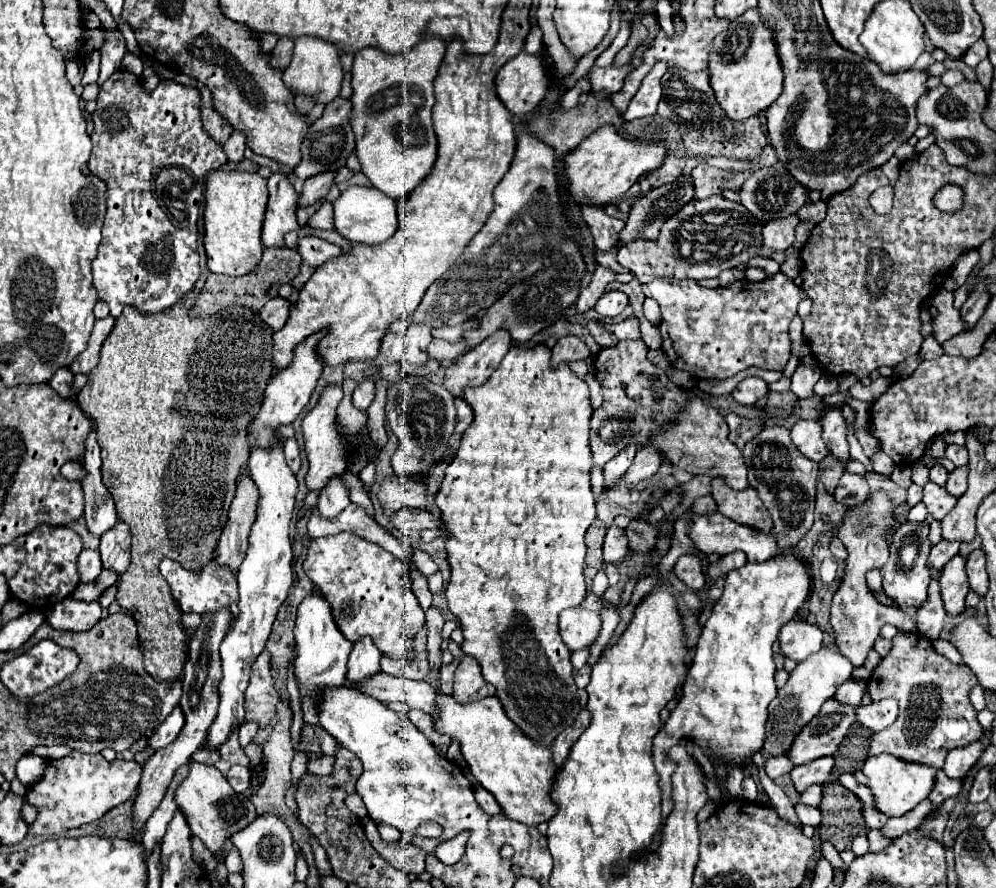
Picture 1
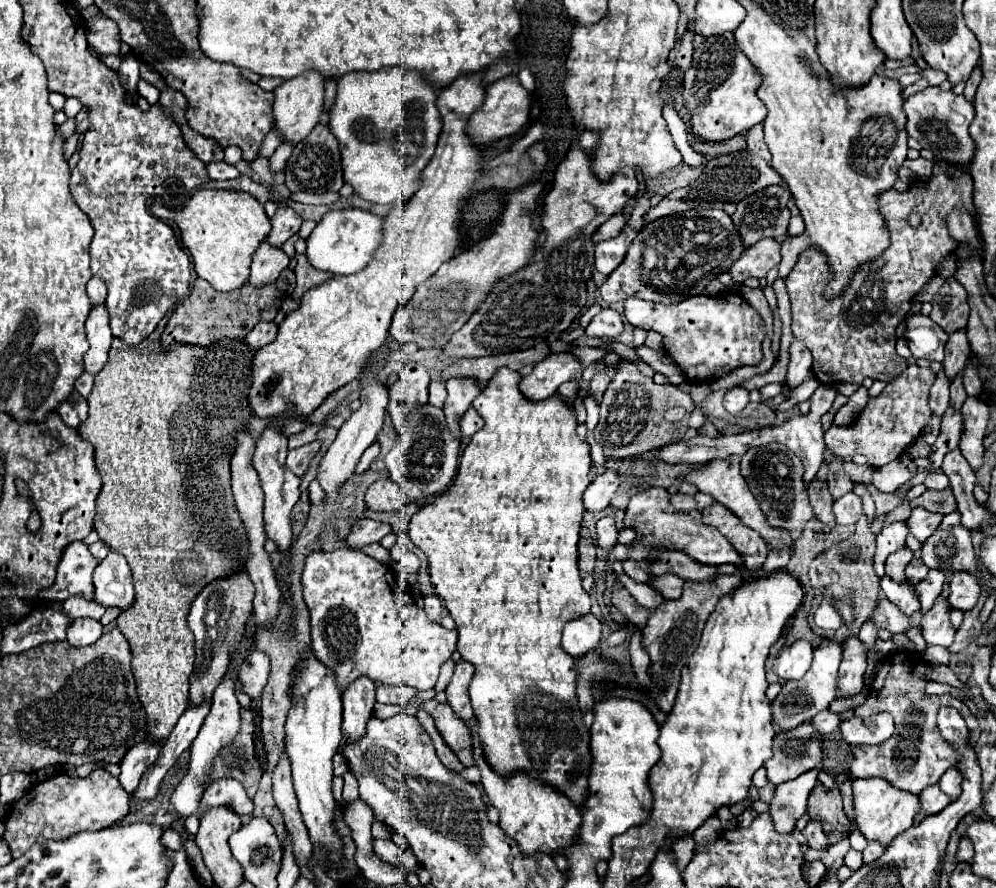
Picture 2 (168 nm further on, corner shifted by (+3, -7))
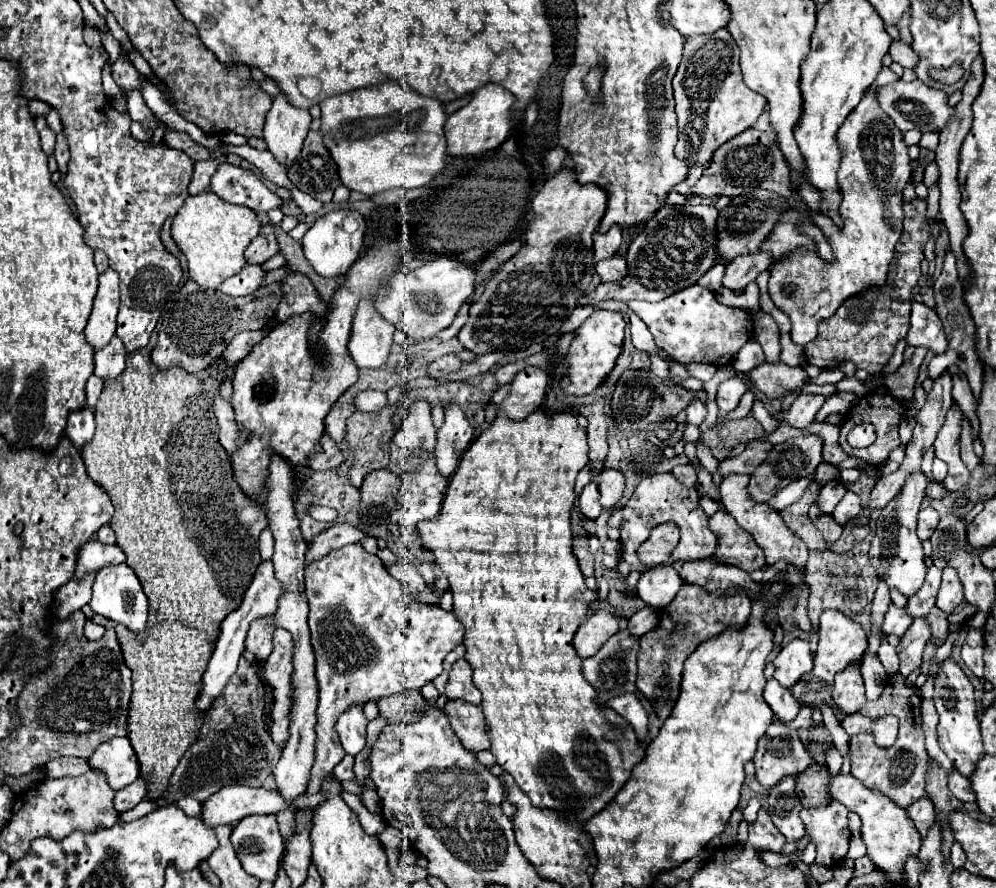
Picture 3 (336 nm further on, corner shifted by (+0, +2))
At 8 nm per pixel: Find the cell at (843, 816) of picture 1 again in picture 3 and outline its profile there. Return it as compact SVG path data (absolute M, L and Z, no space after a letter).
M809 766L805 772L797 774L797 794L803 802L805 808L817 808L817 806L829 806L831 796L829 796L829 780L831 774L825 766Z

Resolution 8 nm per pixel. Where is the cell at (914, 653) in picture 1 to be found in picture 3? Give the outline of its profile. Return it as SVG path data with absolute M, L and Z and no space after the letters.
M891 674L883 688L883 694L875 702L867 702L861 708L861 714L895 714L899 718L899 736L891 748L879 748L873 744L871 736L851 738L851 774L859 778L865 786L877 788L895 800L899 806L907 808L921 796L925 796L927 772L933 766L931 756L925 750L925 734L921 726L921 694L915 684L907 684L907 678Z

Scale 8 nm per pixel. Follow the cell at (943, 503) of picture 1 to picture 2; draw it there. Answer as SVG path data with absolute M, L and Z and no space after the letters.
M914 507L914 509L912 509L912 515L910 515L910 519L908 519L910 533L912 533L920 543L924 543L924 541L938 529L938 525L942 523L942 517L944 517L944 515L926 511L924 507Z

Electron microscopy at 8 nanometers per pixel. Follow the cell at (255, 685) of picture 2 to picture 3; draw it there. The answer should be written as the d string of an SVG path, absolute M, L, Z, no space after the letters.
M273 618L253 620L247 632L245 648L255 654L257 662L265 662L265 658L269 658L271 654L271 632L273 632Z

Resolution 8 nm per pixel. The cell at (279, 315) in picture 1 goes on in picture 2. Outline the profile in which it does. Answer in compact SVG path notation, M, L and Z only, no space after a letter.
M260 321L246 337L246 345L252 349L252 351L258 351L260 347L264 347L266 343L274 341L276 339L276 331L278 331L278 325L274 321L266 323L266 321Z

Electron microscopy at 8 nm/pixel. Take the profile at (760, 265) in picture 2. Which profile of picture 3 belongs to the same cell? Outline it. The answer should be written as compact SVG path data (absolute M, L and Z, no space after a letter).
M765 252L737 256L737 260L731 260L727 264L727 270L723 276L723 286L729 290L743 290L763 270L769 270L769 256L765 256Z

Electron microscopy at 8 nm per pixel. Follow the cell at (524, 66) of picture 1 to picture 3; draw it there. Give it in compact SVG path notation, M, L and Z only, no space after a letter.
M485 84L475 90L471 102L457 112L453 112L445 122L445 136L447 136L447 154L451 156L473 156L487 150L493 150L505 142L513 124L513 104L515 96L501 88L499 84Z

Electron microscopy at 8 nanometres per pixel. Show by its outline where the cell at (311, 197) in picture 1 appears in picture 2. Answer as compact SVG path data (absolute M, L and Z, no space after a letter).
M282 205L276 215L272 217L272 231L268 233L268 241L272 241L272 245L282 247L302 225L302 219L286 205Z

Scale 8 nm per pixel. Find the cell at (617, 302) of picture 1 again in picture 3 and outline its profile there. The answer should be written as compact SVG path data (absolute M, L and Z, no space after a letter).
M595 310L577 330L577 338L573 340L573 344L569 346L567 352L567 364L569 364L569 372L567 378L563 380L563 388L569 394L589 394L615 366L615 358L621 352L621 344L623 344L623 336L625 336L625 318L621 312L609 312L609 310Z

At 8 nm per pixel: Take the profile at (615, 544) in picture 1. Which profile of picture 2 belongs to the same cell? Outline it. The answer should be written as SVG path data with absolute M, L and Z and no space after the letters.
M602 517L598 523L596 523L596 533L598 533L598 545L602 549L612 549L616 545L616 537L618 537L618 529L616 529L616 523L614 523L614 517Z

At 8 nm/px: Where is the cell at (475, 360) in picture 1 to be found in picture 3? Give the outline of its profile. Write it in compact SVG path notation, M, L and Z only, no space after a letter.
M449 404L445 410L445 422L437 430L437 468L443 476L451 476L457 468L461 454L467 450L473 438L473 426L461 404Z

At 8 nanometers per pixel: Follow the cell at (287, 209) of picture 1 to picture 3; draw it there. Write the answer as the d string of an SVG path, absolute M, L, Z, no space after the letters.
M245 264L243 270L231 278L227 278L219 290L223 290L227 296L247 296L247 294L253 294L263 278L265 278L265 270L263 270L263 264Z

